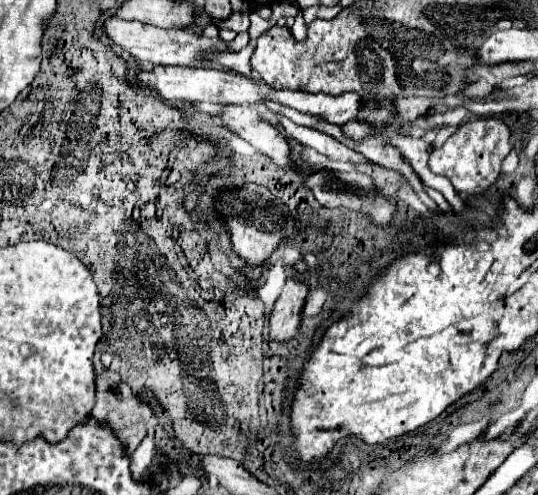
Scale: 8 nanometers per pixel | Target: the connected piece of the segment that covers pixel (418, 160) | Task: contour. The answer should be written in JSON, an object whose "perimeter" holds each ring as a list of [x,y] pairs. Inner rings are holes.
{"perimeter":[[[389,136],[385,142],[387,142],[389,146],[393,146],[393,148],[397,148],[399,154],[401,154],[401,156],[413,166],[413,170],[419,174],[419,178],[421,178],[427,186],[439,190],[439,192],[447,198],[447,202],[453,206],[455,212],[465,212],[465,210],[467,210],[467,204],[455,194],[451,182],[447,182],[443,176],[435,176],[435,174],[429,170],[427,160],[429,160],[429,154],[431,154],[431,150],[433,150],[433,146],[431,146],[429,142],[425,142],[423,138],[413,138],[413,136]]]}

